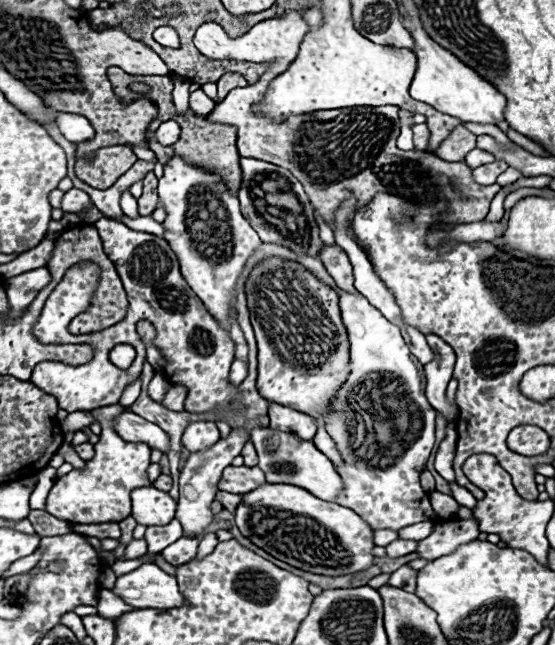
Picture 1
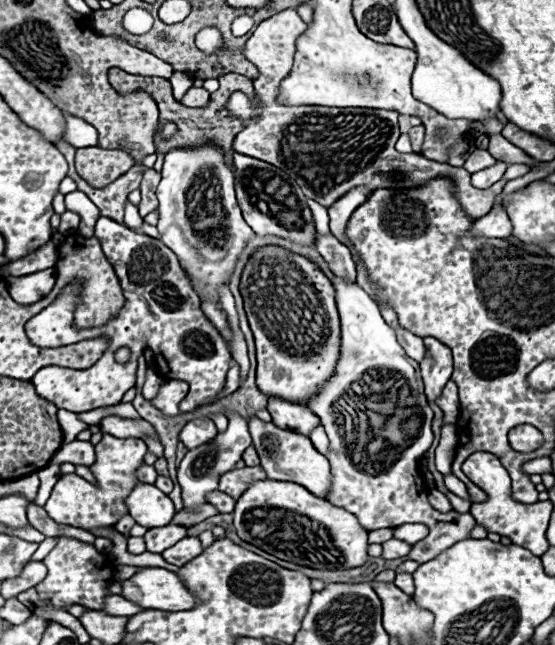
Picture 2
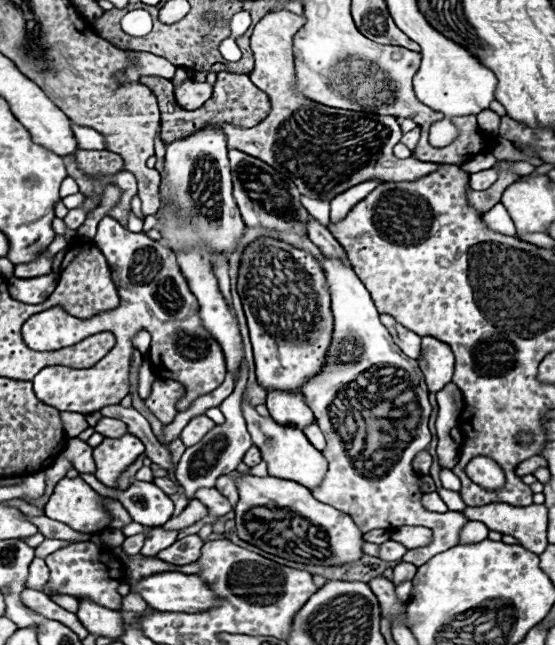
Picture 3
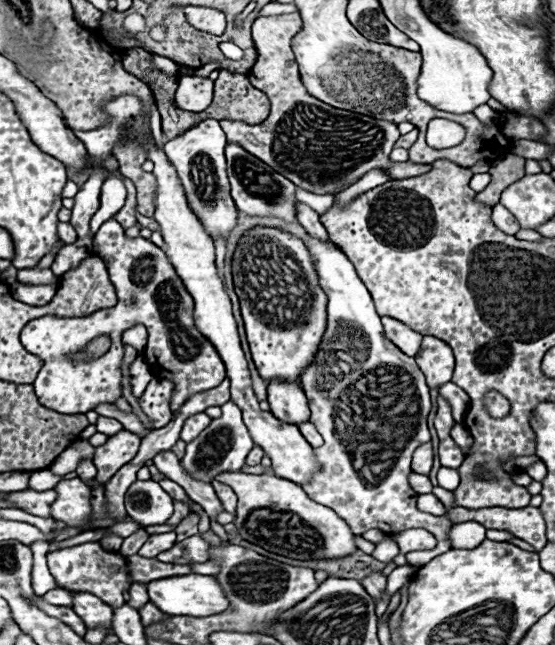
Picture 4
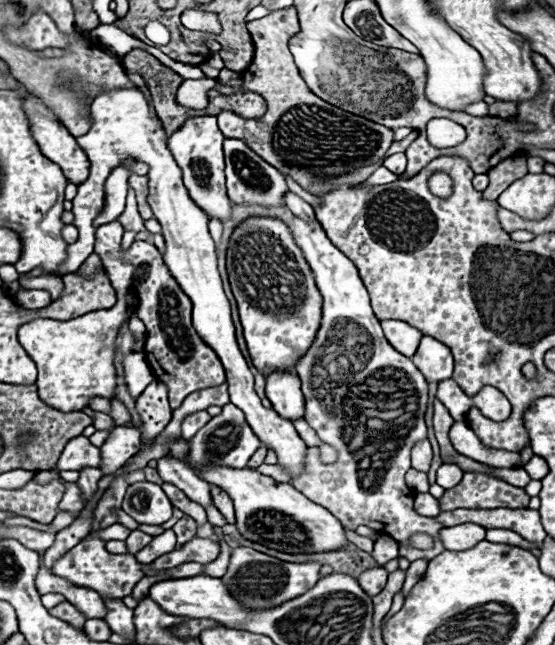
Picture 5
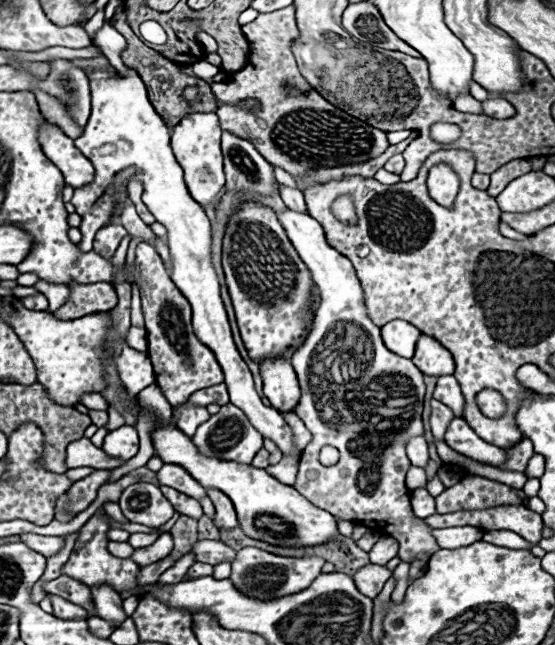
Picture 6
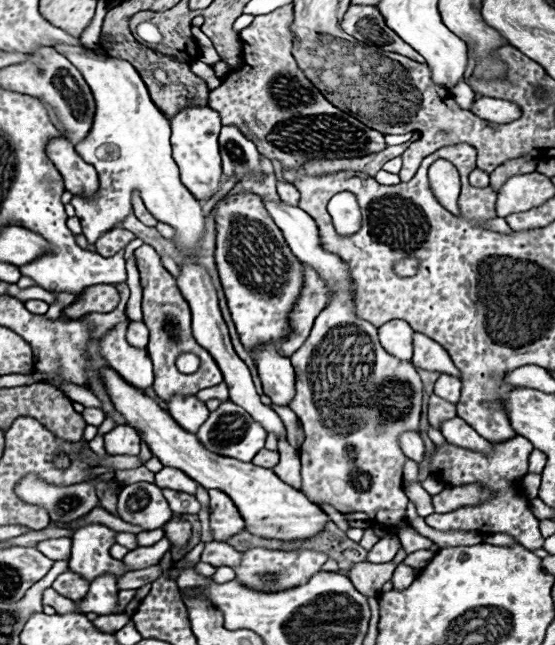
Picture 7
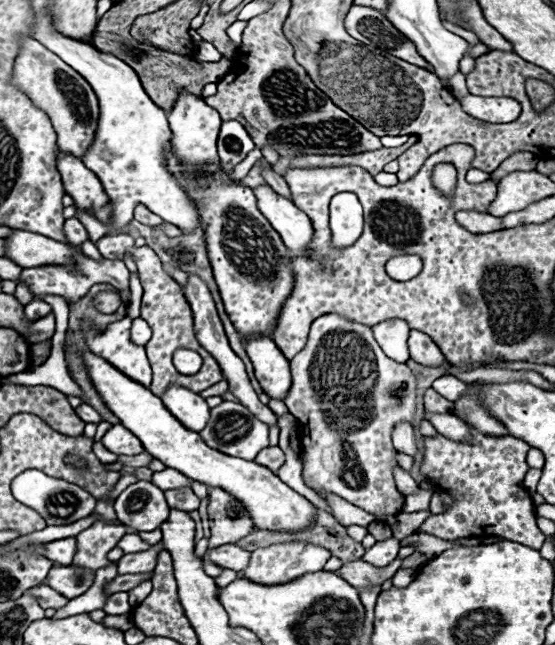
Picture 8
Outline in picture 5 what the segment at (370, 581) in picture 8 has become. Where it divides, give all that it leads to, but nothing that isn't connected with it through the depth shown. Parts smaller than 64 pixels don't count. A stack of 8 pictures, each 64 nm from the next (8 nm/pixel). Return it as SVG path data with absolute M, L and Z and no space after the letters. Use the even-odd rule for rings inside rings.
M372 568L372 570L366 570L360 574L358 582L362 586L362 590L368 594L368 596L376 596L384 584L386 584L386 578L388 578L388 572L384 568Z

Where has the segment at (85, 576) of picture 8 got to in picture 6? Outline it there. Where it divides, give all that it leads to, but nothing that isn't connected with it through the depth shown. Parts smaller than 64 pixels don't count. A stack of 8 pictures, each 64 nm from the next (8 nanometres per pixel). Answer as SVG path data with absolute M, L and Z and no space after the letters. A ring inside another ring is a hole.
M60 576L60 578L54 578L50 582L44 584L44 592L48 594L56 594L56 596L62 596L70 602L76 602L78 606L84 606L84 610L90 612L90 616L96 614L96 608L94 608L94 600L92 600L92 592L88 586L84 586L82 582L76 582L68 576Z

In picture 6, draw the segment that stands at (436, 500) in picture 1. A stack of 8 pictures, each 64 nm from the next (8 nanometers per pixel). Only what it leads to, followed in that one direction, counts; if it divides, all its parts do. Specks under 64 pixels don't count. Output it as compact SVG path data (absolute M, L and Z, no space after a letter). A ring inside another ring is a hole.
M418 488L418 490L412 490L412 508L414 508L414 514L418 518L428 518L432 514L436 514L436 506L434 506L434 498L428 494L428 490L424 488Z

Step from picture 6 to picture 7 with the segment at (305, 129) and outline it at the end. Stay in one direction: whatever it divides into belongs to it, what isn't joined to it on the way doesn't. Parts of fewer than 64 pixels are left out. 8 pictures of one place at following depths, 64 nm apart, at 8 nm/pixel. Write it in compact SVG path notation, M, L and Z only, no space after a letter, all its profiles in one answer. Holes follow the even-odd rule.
M288 4L288 6L282 6L282 8L274 10L274 12L270 12L270 14L256 16L254 22L252 22L248 28L244 28L244 30L240 32L240 38L244 40L244 52L246 52L246 54L244 54L244 64L242 64L240 70L232 72L232 80L226 80L226 78L224 78L222 84L220 84L218 88L214 88L209 94L209 107L218 112L220 118L222 118L222 126L236 126L236 128L240 128L240 132L244 132L244 136L250 138L250 140L258 146L258 152L260 152L262 156L266 156L266 158L270 158L270 160L278 160L278 162L280 162L282 166L286 166L286 168L300 168L300 166L302 166L304 162L308 162L310 158L316 158L316 160L362 158L364 154L376 154L376 152L384 150L386 142L384 142L384 136L382 136L380 132L376 132L376 130L372 130L372 128L368 128L368 126L364 126L362 122L358 122L358 120L352 118L350 114L346 114L346 112L338 110L336 106L332 106L332 104L310 84L310 80L302 74L302 70L296 66L296 62L294 62L294 58L292 58L292 54L290 54L290 50L292 50L292 38L294 38L292 30L290 30L292 20L294 20L294 8L292 8L292 4Z

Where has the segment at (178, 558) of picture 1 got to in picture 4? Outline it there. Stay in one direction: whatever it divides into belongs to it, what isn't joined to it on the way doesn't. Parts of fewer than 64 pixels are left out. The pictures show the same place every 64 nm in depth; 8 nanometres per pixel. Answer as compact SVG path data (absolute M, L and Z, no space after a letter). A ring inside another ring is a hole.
M198 534L190 536L182 542L176 542L170 550L160 552L156 558L160 562L170 564L194 564L194 562L206 562L208 558L208 542L204 542Z

